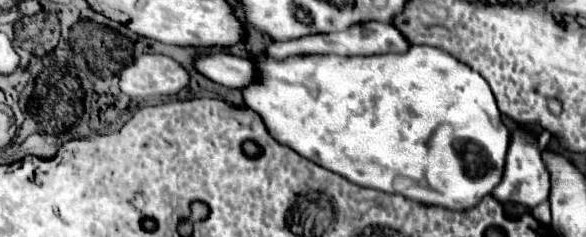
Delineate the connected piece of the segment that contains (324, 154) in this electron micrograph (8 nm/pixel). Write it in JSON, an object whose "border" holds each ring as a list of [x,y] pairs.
{"border":[[[412,46],[406,54],[350,56],[350,58],[346,58],[346,56],[298,56],[298,58],[288,58],[284,62],[262,54],[254,62],[258,62],[258,72],[262,72],[262,76],[256,84],[244,88],[242,94],[244,94],[246,106],[262,116],[272,138],[276,138],[280,144],[290,146],[300,156],[316,162],[318,166],[322,166],[326,170],[332,170],[332,172],[344,176],[346,180],[350,180],[358,186],[382,190],[388,194],[402,194],[402,196],[406,196],[414,202],[420,202],[420,204],[430,204],[430,206],[440,206],[440,208],[450,208],[450,210],[462,210],[462,204],[464,206],[468,204],[466,198],[474,196],[474,204],[476,204],[478,200],[482,200],[482,196],[490,194],[502,180],[506,150],[510,144],[510,132],[508,132],[506,124],[502,122],[502,114],[496,106],[494,94],[492,94],[488,82],[478,72],[470,70],[466,64],[458,62],[456,58],[452,58],[448,52],[444,52],[440,48]]]}

